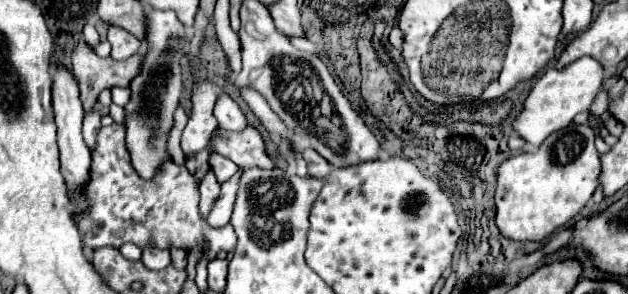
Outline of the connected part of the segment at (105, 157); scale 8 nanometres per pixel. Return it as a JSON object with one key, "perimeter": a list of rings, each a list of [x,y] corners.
{"perimeter":[[[120,124],[100,128],[96,148],[92,148],[90,182],[84,184],[82,198],[88,208],[84,212],[74,208],[72,218],[82,232],[84,246],[90,250],[102,246],[120,248],[126,242],[140,248],[150,244],[160,250],[182,248],[190,252],[200,248],[200,258],[210,262],[221,250],[234,251],[236,247],[236,234],[232,226],[212,228],[202,218],[198,210],[198,184],[184,164],[164,160],[156,176],[150,180],[144,180],[138,176],[138,172],[134,172],[126,148],[126,132]]]}

